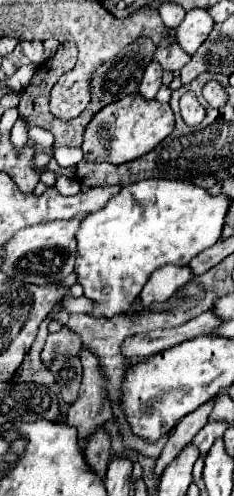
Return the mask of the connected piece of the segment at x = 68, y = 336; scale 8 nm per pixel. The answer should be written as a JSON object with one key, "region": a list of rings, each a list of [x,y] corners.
{"region":[[[63,327],[61,331],[51,333],[51,335],[47,337],[47,343],[45,343],[43,351],[41,351],[41,361],[43,361],[45,367],[49,369],[49,365],[53,363],[53,359],[55,359],[57,355],[73,357],[73,355],[77,355],[79,351],[81,351],[81,341],[79,341],[79,337],[77,337],[71,329]]]}

